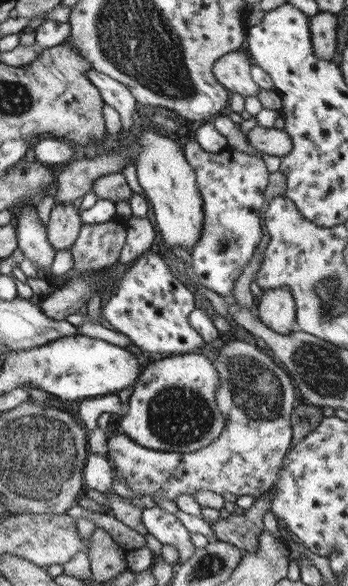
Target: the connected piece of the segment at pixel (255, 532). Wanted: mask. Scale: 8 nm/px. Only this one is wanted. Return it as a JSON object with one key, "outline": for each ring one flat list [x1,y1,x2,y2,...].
{"outline":[[274,486,257,497,244,514,230,514,228,517,217,518,210,523,213,536,218,541,229,542,241,548,244,553,253,553,259,545,259,534,264,529,262,518,266,512,271,511,273,494,275,494]]}

